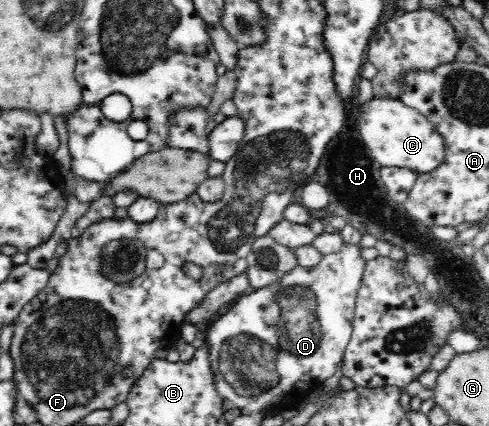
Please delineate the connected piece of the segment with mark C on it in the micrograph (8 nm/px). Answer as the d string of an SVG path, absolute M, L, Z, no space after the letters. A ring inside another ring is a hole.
M374 95L371 101L358 105L357 126L362 141L381 167L408 167L429 173L439 167L444 159L444 138L424 115L408 107L401 99Z

